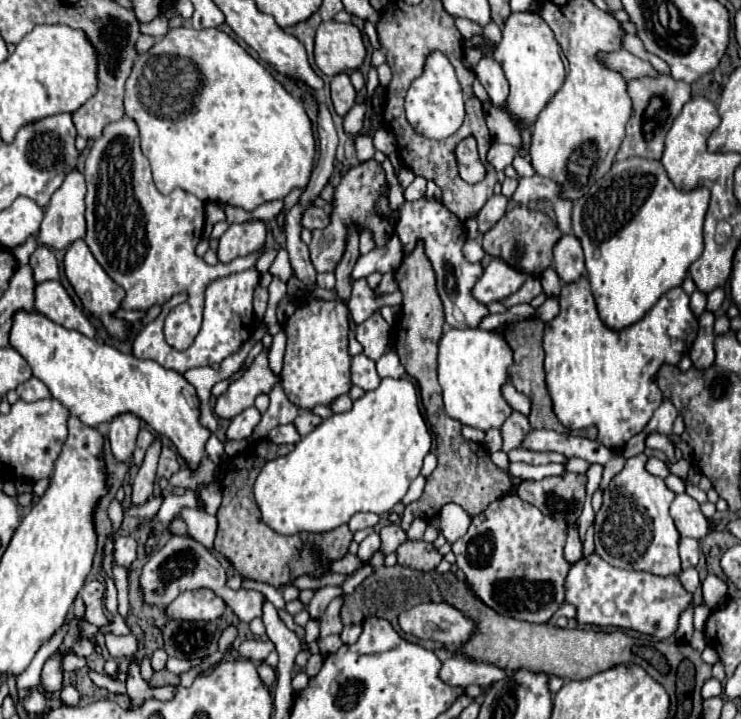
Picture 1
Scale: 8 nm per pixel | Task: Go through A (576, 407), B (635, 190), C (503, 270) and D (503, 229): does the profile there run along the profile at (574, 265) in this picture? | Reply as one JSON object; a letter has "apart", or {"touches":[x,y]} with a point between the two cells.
{"A":{"touches":[574,280]},"B":{"touches":[582,250]},"C":"apart","D":{"touches":[552,250]}}

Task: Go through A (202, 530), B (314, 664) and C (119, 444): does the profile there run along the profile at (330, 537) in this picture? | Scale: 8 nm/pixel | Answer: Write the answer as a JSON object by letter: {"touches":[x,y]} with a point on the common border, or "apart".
{"A":{"touches":[216,532]},"B":"apart","C":"apart"}

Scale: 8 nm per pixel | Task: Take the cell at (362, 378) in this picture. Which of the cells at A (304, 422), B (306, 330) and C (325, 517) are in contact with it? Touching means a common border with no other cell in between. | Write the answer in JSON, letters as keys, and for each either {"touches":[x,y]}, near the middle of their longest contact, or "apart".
{"A":"apart","B":{"touches":[349,372]},"C":{"touches":[376,387]}}

